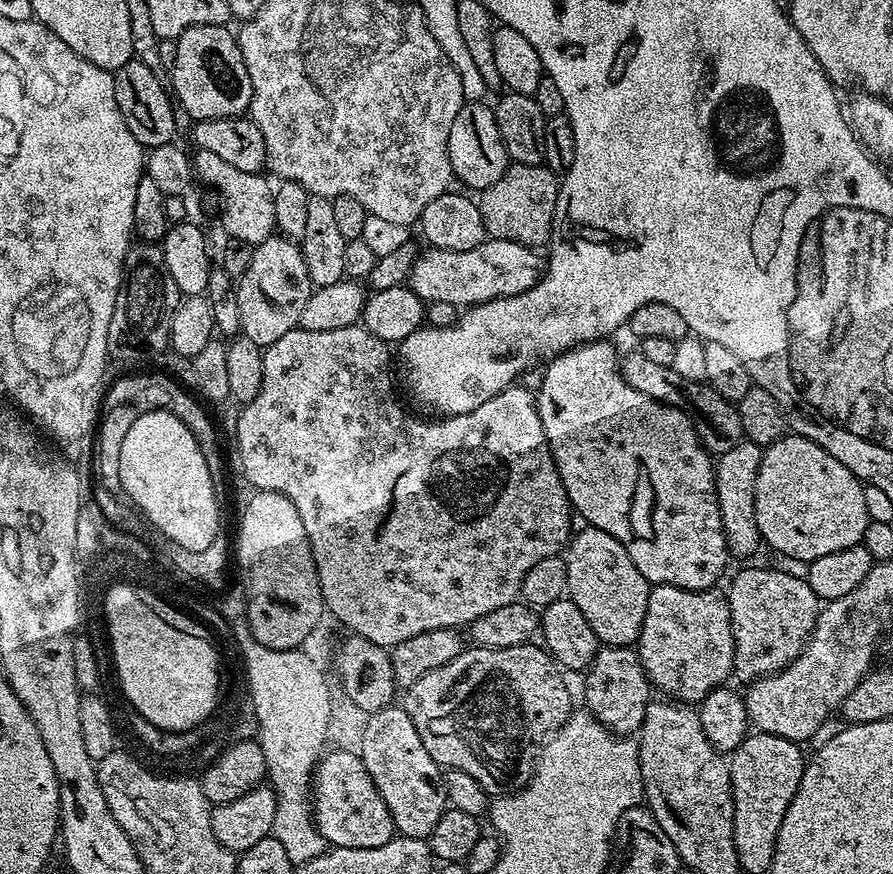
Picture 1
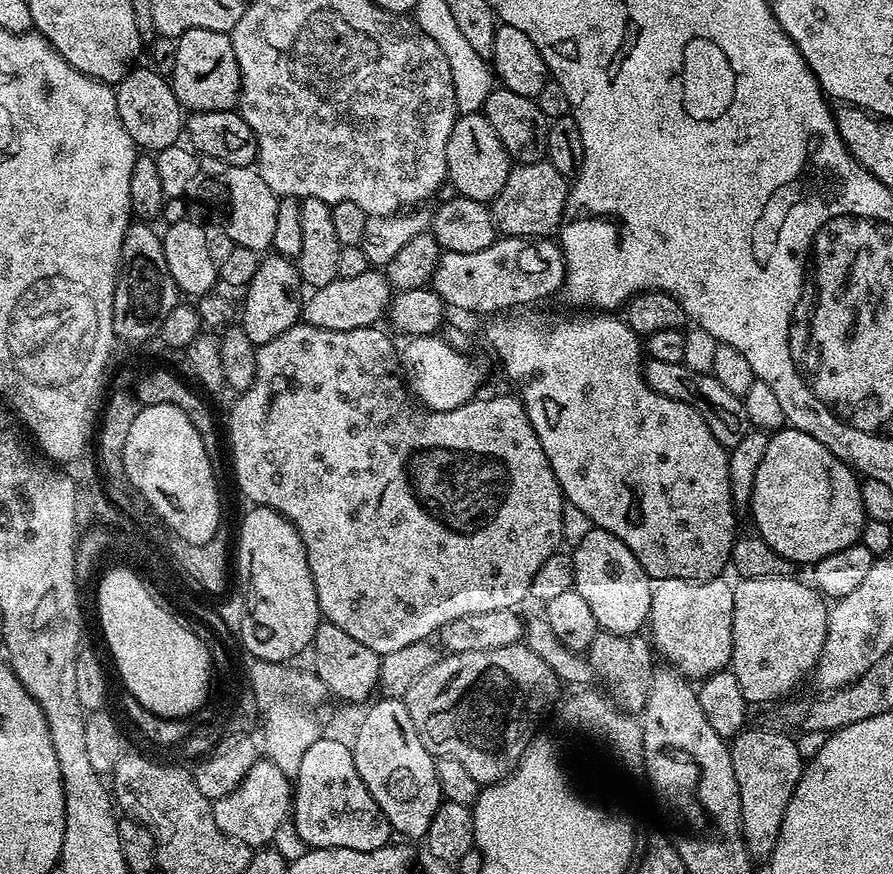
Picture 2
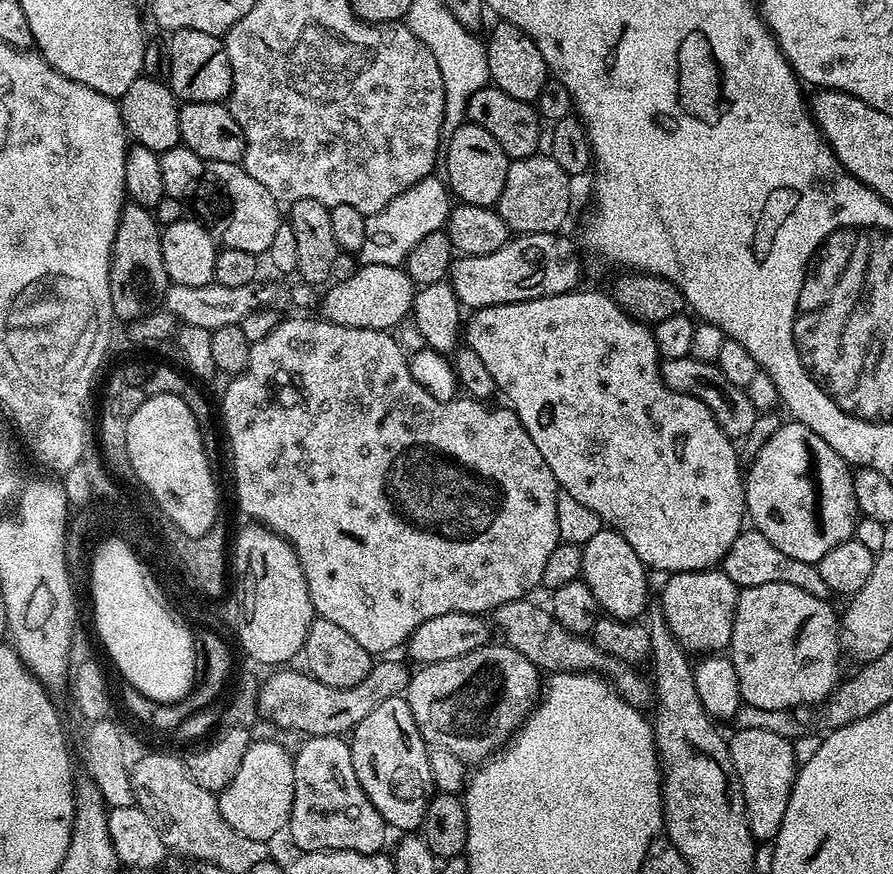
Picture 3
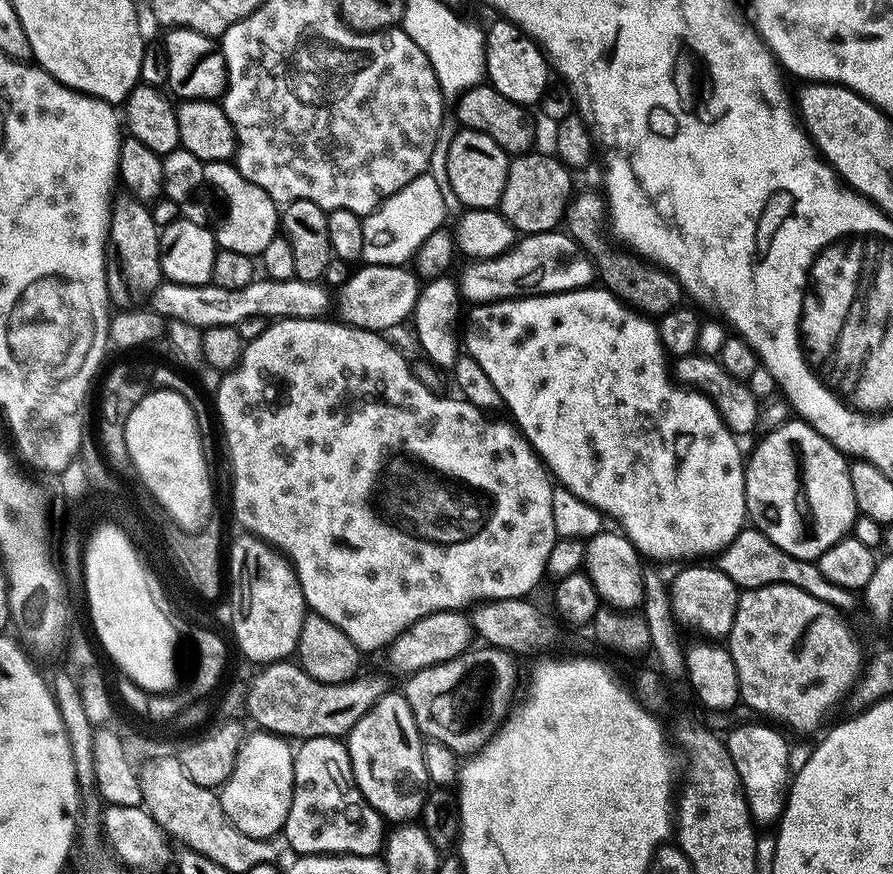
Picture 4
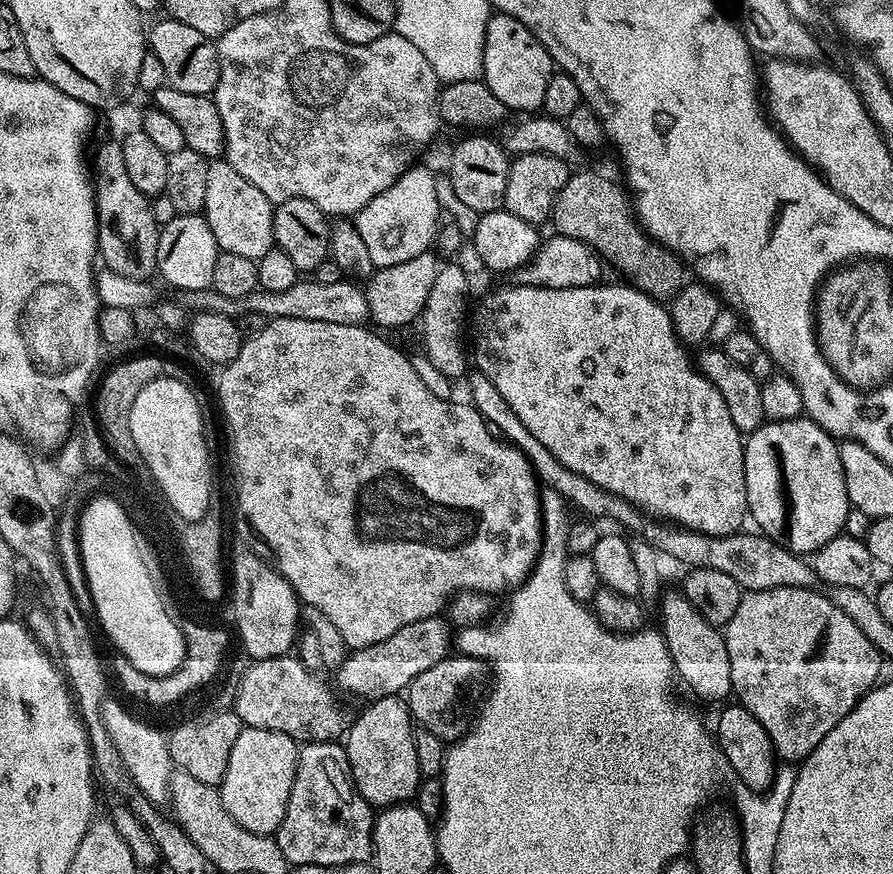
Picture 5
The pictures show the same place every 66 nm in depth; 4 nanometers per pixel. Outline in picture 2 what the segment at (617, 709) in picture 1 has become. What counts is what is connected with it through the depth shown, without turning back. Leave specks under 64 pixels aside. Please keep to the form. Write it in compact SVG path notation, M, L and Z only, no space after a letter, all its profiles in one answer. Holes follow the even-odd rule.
M603 630L596 635L594 642L590 642L586 653L586 659L592 666L595 679L608 684L606 692L612 703L621 712L629 714L643 713L646 706L654 671L652 656L654 660L654 649L647 635L623 636Z

